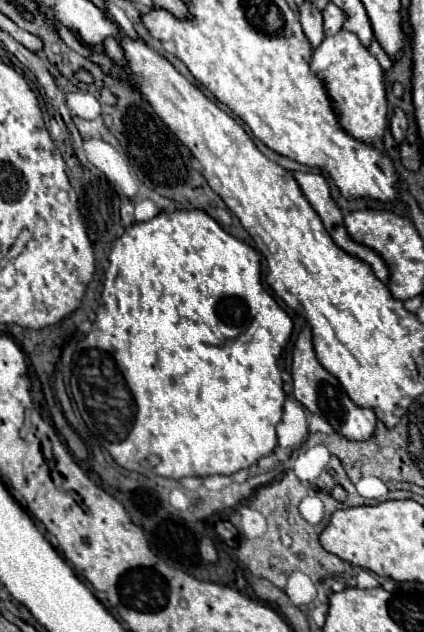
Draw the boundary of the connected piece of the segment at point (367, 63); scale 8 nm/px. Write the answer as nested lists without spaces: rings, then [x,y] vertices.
[[[341,30],[335,36],[327,36],[317,48],[313,48],[313,56],[309,60],[311,70],[323,78],[331,100],[337,106],[341,126],[363,142],[373,142],[383,136],[387,128],[387,98],[383,88],[383,68],[375,60],[375,56],[359,42],[359,38]]]

